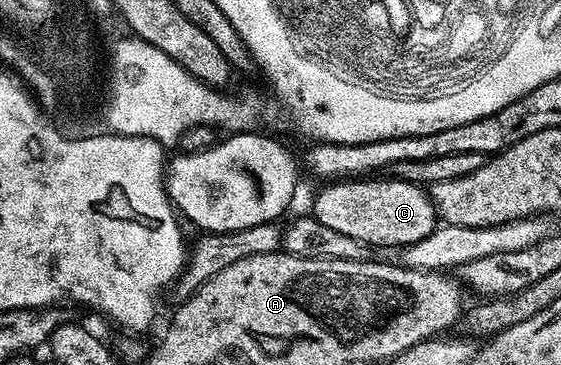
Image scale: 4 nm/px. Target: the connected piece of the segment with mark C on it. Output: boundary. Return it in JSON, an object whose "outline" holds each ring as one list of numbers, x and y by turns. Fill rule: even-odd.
{"outline":[[374,176,369,180,334,180,314,198,313,217,320,220,328,228,336,232,344,232,344,236,352,236,352,240,365,242,371,248,377,246,394,246,401,248,416,244,416,240,424,240,434,231,436,215,434,206,430,203,429,193,423,187,414,185,413,182,404,182,393,176]]}

